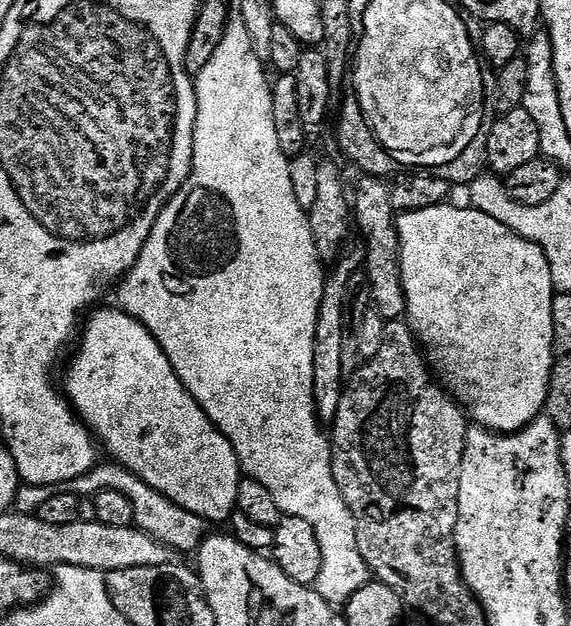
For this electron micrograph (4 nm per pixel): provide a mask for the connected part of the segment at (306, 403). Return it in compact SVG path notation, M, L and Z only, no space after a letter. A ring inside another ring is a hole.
M238 17L232 18L231 22L227 24L227 32L221 45L217 45L217 53L213 53L213 57L209 57L209 65L205 65L205 69L201 69L193 79L195 101L199 105L199 112L195 115L193 149L191 161L189 161L190 171L181 190L171 197L163 207L163 211L157 216L148 240L139 247L137 261L118 284L118 306L127 314L132 315L138 323L145 325L145 329L149 329L149 333L159 342L169 365L173 365L183 387L198 401L203 412L211 418L220 433L233 445L239 458L242 474L248 479L257 480L265 489L269 489L269 493L273 495L273 500L277 503L277 509L284 516L301 518L302 521L307 521L312 526L316 533L316 539L320 543L321 557L323 558L317 582L319 596L332 605L346 605L353 597L353 593L366 585L371 574L370 567L359 555L359 546L355 536L355 519L351 515L345 497L341 497L341 493L337 489L337 481L333 477L331 468L331 444L325 431L322 431L324 428L315 411L314 347L317 337L318 311L321 309L325 282L325 271L323 273L325 263L319 258L313 232L310 229L308 212L304 205L302 207L299 204L299 199L295 196L295 183L291 180L292 164L277 141L277 125L273 125L272 84L269 79L267 83L267 75L263 72L263 63L264 60L251 45L251 38L245 29L243 20Z

